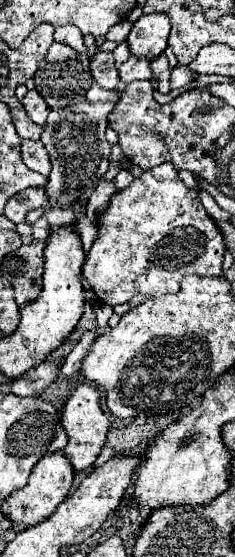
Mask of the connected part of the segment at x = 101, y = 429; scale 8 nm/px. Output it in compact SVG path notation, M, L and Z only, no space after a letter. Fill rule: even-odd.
M77 385L75 391L71 393L69 401L63 407L63 419L61 419L65 431L67 431L67 447L63 449L63 455L71 461L75 471L85 471L89 469L95 459L101 453L101 447L105 443L105 435L109 431L109 419L99 407L99 391L89 385Z

